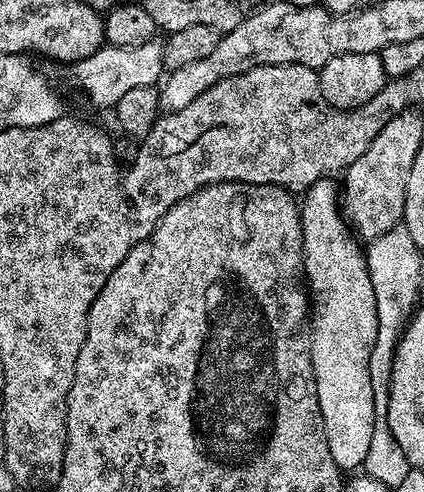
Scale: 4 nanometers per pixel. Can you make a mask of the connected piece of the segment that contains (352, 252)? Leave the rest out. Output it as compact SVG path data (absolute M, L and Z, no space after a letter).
M318 179L301 199L303 273L309 292L317 401L325 421L329 453L333 453L340 472L355 473L362 468L365 453L369 453L377 418L377 387L369 377L369 353L373 353L373 341L377 341L377 297L373 297L364 248L341 210L341 191L333 180Z

